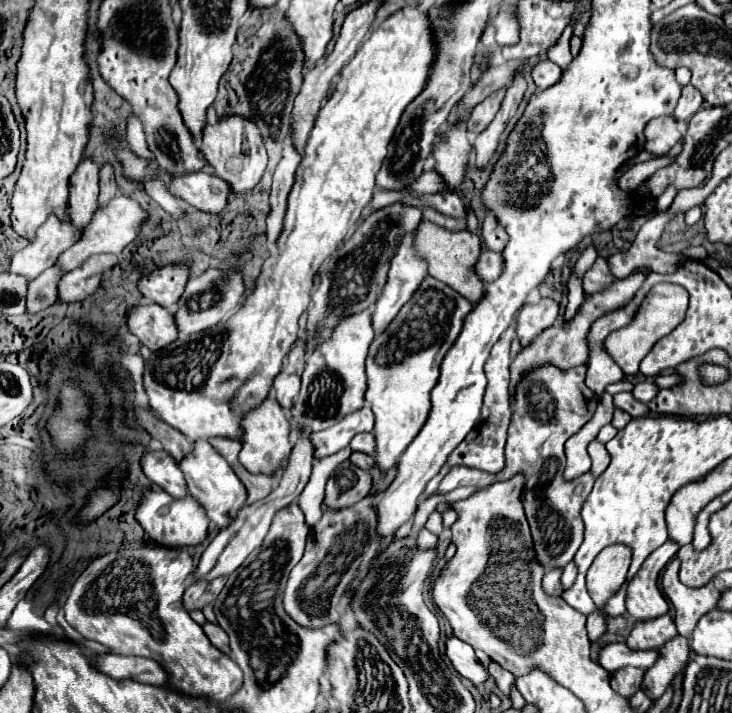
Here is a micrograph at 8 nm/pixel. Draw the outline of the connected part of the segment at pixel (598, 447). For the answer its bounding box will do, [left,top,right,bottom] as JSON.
[589,441,611,477]

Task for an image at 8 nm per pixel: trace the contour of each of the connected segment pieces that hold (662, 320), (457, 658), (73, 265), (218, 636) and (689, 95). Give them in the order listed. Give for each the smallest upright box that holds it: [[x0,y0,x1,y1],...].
[[603,283,689,375],[447,637,489,685],[57,195,145,273],[203,623,229,655],[673,85,703,121]]

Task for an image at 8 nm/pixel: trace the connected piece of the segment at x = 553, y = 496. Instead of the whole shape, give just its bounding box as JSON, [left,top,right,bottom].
[439,365,597,569]

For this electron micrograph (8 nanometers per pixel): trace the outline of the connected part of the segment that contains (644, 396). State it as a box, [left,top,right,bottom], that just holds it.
[633,381,659,403]

